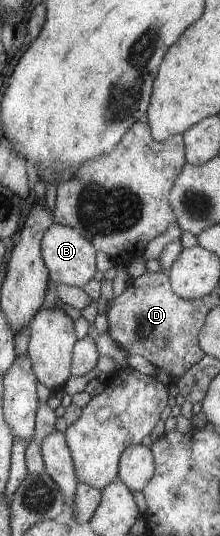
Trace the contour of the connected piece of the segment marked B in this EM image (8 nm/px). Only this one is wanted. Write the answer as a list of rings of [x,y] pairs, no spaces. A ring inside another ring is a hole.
[[[55,222],[43,238],[43,257],[48,266],[51,282],[83,289],[83,286],[91,282],[95,276],[95,249],[93,243],[89,242],[80,231]]]

